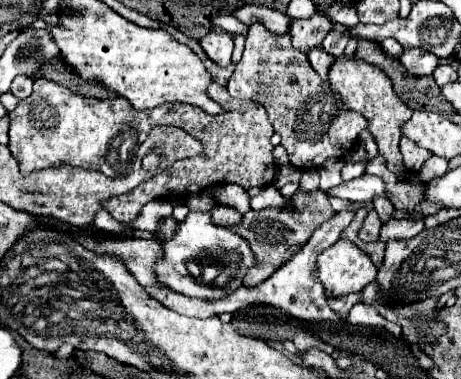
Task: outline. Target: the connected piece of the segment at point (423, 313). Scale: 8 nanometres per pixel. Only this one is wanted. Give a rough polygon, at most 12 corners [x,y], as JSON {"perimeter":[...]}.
{"perimeter":[[372,282],[362,302],[386,320],[402,326],[402,338],[438,338],[444,324],[436,322],[436,300],[412,306],[384,306]]}

